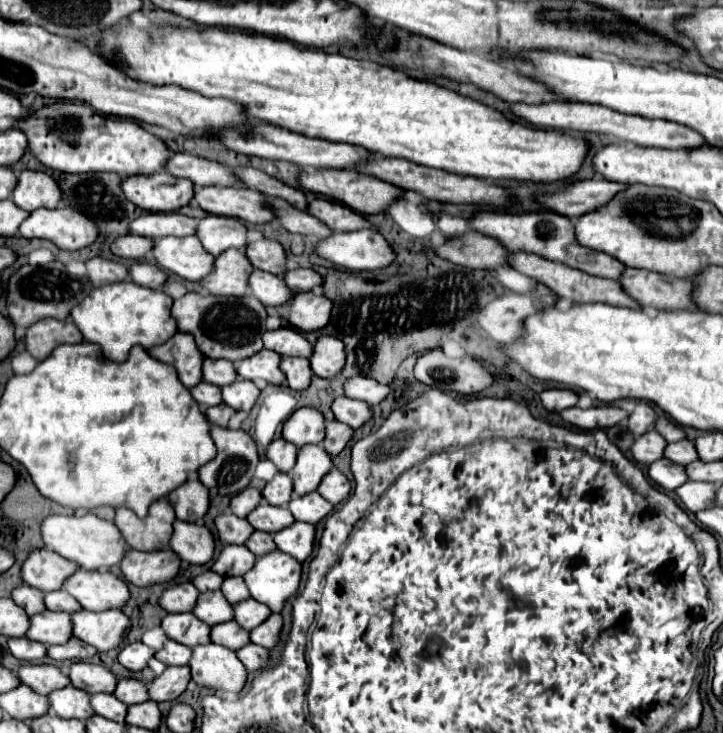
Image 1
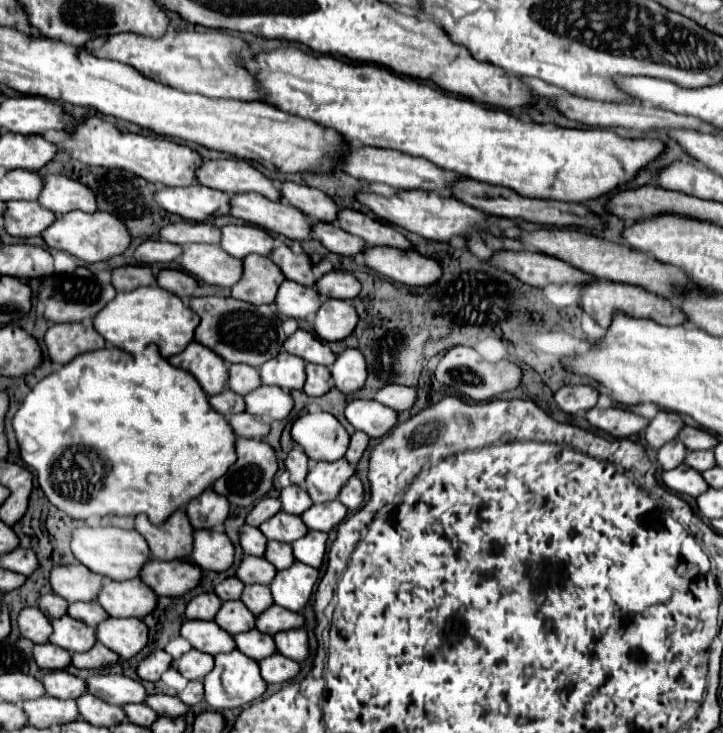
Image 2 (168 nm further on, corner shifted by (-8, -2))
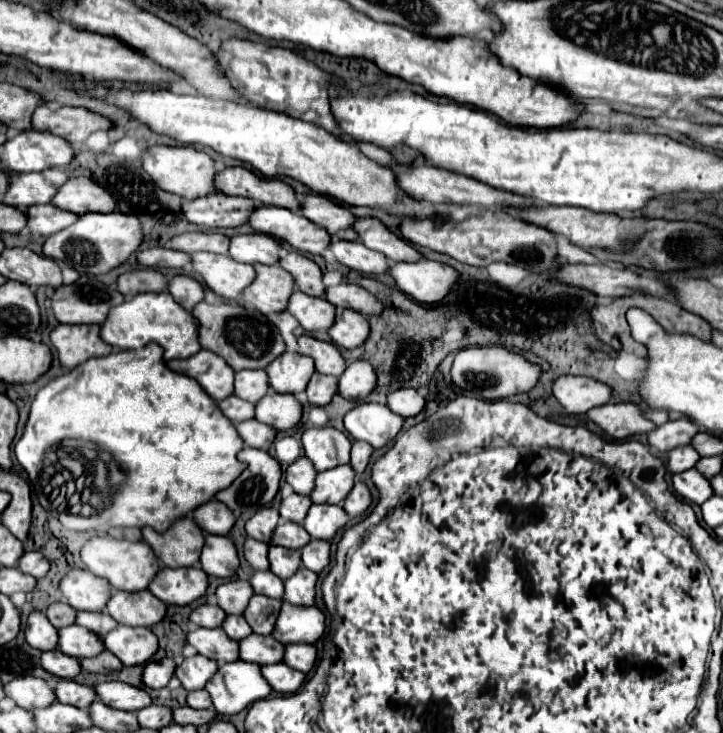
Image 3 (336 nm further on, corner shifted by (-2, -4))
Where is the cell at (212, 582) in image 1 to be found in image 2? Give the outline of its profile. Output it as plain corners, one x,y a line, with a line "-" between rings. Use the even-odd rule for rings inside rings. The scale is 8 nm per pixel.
228,577
222,583
218,583
214,587
214,593
224,601
224,599
238,599
240,591
244,589
244,583
240,583
240,579
236,577

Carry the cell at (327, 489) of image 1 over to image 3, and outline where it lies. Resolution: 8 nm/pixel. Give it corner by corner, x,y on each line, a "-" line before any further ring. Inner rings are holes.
356,483
354,489
348,493
346,501
344,501
344,511
350,517
360,517
368,511
368,507
372,505
372,495
370,489
364,483

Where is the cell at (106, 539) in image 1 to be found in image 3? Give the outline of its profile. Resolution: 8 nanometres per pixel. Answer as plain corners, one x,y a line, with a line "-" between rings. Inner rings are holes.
110,535
104,537
92,537
84,547
82,547
82,561
86,563
86,569
102,579
108,579
108,583
118,589
118,591
128,591
128,593
136,593
136,591
144,591
148,589
150,581
154,579
154,575
162,569
160,559
154,555
152,547
144,541
140,543
132,543
132,541
120,541
114,539

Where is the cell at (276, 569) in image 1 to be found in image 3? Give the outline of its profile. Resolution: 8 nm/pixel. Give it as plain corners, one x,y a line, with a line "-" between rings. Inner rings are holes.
306,567
298,569
298,573
284,581
284,601
290,601
294,605
314,605
316,601
316,581
318,575

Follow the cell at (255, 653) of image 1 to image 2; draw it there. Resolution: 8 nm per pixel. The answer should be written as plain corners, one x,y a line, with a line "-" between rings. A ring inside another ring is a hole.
274,653
270,657
264,657
258,661
260,665
260,673
262,679
266,683
286,683
292,677
296,677
296,673
300,671
300,665
280,653

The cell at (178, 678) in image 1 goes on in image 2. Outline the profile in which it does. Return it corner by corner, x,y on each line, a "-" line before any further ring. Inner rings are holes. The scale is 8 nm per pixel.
188,681
188,685
178,693
178,699
186,705
194,705
204,699
204,687
202,681

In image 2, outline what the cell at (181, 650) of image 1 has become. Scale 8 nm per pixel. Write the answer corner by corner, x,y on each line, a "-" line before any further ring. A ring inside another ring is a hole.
190,649
182,657
172,661
172,667
178,669
186,679
202,679
208,671
212,671
212,655
202,653
198,649

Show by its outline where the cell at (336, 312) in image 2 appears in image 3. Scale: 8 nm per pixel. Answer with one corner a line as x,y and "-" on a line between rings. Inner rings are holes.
344,309
344,311
338,311
336,325
332,325
328,333
338,347
354,349
366,343
370,335
370,323
362,313
354,309

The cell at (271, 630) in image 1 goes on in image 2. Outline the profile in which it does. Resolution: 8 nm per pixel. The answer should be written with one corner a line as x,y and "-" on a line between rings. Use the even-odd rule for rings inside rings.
302,627
276,633
274,643
276,643
278,653
282,653
284,657
290,657
298,663
304,661
306,655
308,655
308,635

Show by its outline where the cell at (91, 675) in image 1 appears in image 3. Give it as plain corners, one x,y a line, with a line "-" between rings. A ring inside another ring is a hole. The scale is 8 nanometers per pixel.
120,681
100,683
96,685
96,693
106,705
122,711
140,711
142,707
148,707
152,703
150,695
144,689

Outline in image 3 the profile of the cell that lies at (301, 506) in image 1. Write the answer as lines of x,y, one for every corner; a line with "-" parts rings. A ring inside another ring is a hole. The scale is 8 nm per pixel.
312,505
302,527
312,539
332,539
338,529
346,527
350,517
338,505

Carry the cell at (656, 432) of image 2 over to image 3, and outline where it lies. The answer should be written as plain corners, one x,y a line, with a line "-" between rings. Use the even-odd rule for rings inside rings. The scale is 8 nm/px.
682,417
676,421
668,421
662,427
656,427
650,435
648,435
648,443
650,447
654,447
656,451
668,453
674,447
680,445
690,445
690,441
694,439
694,435
700,431
698,425
692,425
690,419

